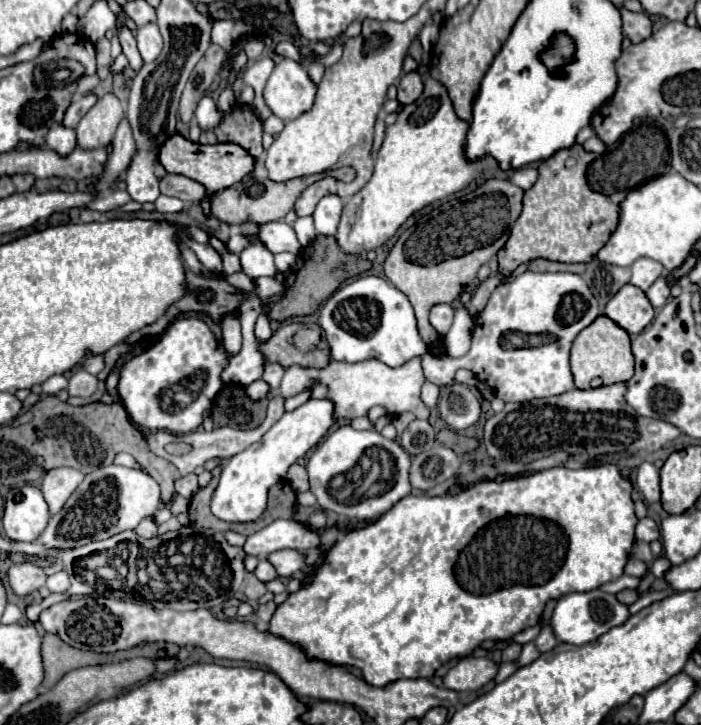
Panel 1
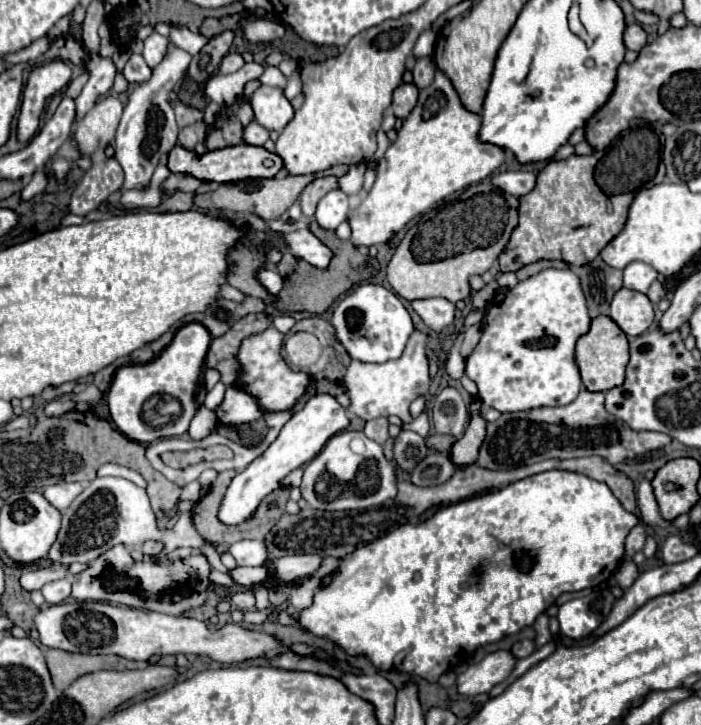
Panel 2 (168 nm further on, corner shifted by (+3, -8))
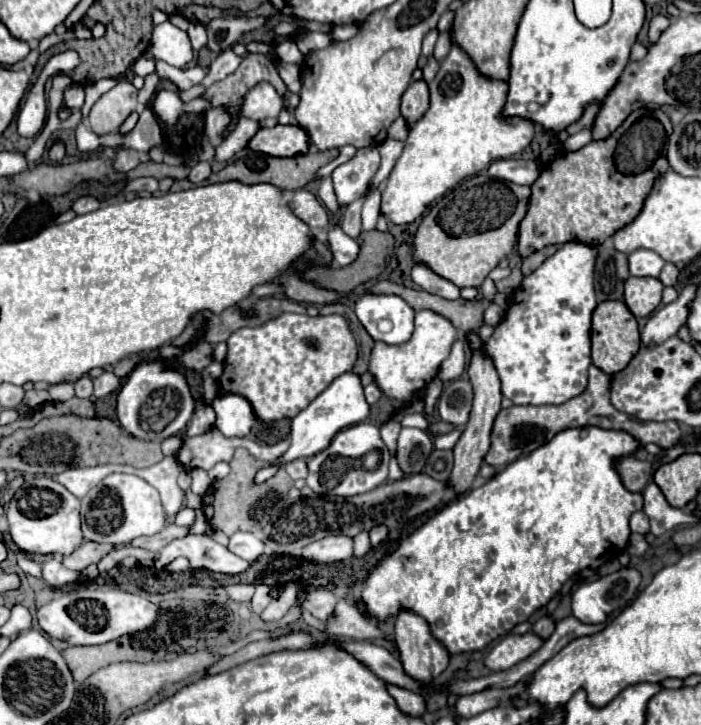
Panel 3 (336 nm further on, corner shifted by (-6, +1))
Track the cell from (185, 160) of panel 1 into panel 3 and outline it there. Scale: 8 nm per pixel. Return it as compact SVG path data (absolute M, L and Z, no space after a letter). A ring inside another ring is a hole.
M276 124L274 128L260 128L248 146L270 156L296 156L310 150L310 138L298 124Z

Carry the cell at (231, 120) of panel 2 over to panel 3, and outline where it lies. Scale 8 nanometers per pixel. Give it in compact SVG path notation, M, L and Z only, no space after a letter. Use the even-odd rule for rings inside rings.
M248 54L236 72L228 74L224 80L214 82L206 92L204 100L208 100L212 106L230 106L234 110L234 104L240 102L240 98L258 82L270 82L272 86L286 86L278 74L278 62L274 56L264 54Z

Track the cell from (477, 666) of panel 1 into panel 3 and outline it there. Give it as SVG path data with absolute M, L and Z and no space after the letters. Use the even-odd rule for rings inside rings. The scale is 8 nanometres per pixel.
M534 632L526 634L508 634L504 636L486 656L486 666L494 672L512 668L514 664L526 660L530 654L534 654L544 644L544 638L540 638Z

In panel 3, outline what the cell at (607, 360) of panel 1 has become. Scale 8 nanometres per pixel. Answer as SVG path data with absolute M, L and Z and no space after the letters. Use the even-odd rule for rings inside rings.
M618 300L600 302L592 314L590 342L592 342L592 362L602 372L612 376L614 372L620 372L622 368L626 368L626 364L634 358L634 354L640 348L640 330L638 330L638 322L634 314L630 312L630 308Z

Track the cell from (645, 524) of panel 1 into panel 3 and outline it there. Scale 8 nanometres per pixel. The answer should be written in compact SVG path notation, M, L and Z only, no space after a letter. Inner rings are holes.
M634 512L632 514L632 518L630 518L630 530L632 532L640 532L640 534L646 534L650 530L644 512Z

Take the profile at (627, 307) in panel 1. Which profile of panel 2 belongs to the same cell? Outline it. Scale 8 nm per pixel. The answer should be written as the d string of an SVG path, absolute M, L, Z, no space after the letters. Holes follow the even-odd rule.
M623 287L611 301L609 317L623 329L627 337L637 337L653 323L653 305L647 295Z

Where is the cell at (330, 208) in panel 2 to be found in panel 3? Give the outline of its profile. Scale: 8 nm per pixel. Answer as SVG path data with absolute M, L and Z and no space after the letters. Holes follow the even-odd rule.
M376 146L358 148L354 158L350 158L346 164L340 164L332 172L332 184L336 190L338 202L350 204L358 200L366 192L378 166L380 166L380 152Z

